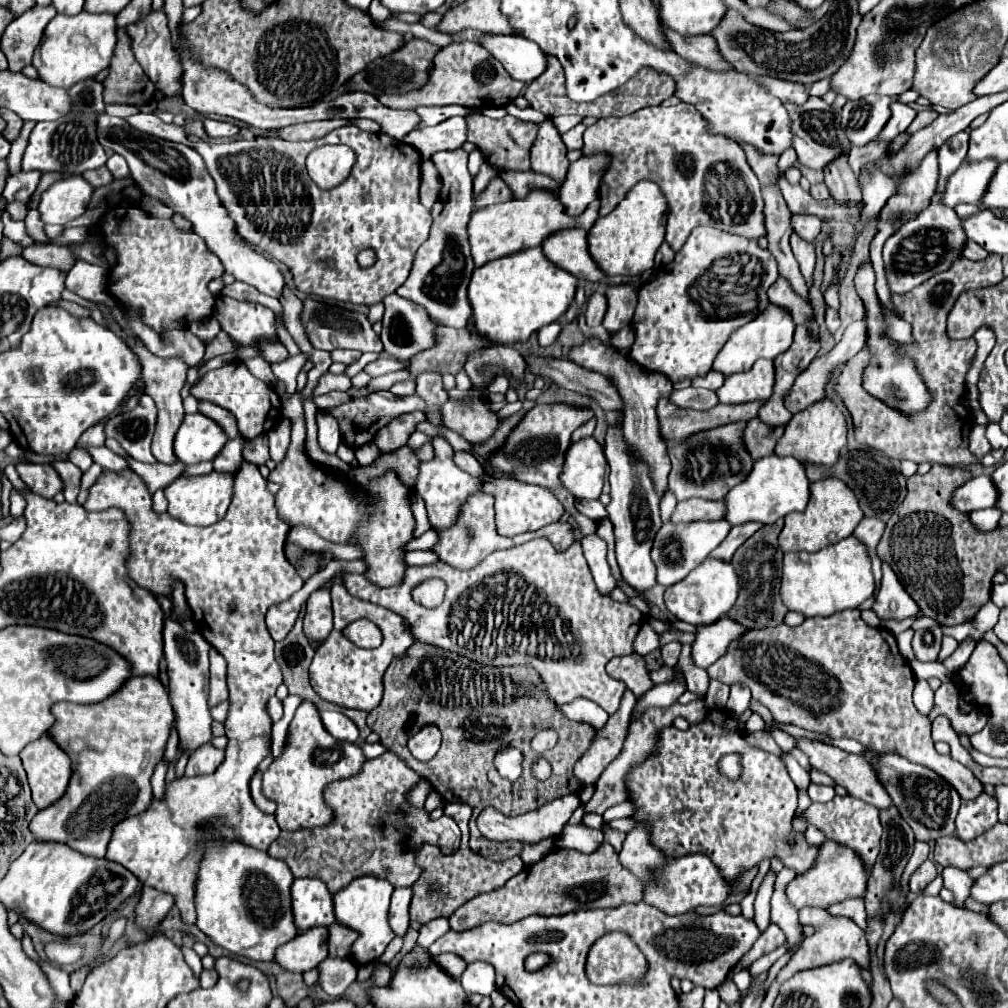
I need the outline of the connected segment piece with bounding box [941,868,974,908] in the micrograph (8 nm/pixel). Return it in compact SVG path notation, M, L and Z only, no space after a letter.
M943 868L941 876L943 876L943 886L953 892L955 906L965 908L963 902L969 896L969 888L973 885L974 879L970 878L967 872L959 870L959 868Z

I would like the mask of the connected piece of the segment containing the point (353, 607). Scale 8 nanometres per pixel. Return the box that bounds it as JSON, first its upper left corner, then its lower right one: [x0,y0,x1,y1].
[309,578,413,712]

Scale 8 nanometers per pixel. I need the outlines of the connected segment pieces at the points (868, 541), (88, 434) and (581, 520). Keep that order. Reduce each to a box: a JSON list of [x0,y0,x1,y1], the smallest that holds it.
[[853,518,885,595],[77,428,105,450],[567,506,597,536]]

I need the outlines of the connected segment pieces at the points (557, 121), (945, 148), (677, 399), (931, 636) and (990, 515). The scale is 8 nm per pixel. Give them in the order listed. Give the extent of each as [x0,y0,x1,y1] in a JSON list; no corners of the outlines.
[[553,115,583,134],[937,132,969,194],[669,386,717,410],[913,628,941,662],[969,508,1001,531]]

